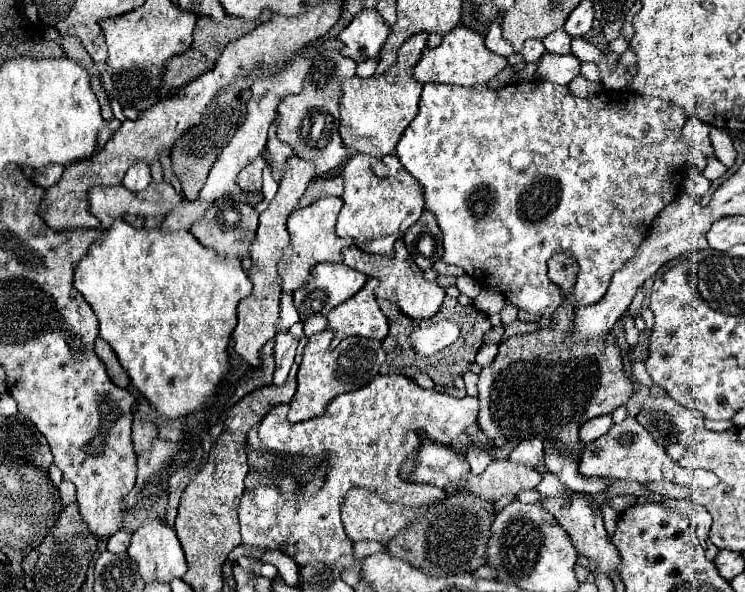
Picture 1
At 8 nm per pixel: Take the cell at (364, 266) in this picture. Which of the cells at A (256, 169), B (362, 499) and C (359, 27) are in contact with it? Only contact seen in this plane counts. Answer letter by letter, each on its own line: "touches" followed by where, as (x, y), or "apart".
A: apart
B: apart
C: apart

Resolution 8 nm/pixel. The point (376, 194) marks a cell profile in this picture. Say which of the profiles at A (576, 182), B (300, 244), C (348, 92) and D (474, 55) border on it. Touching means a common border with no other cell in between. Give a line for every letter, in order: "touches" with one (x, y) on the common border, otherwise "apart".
A: touches (417, 181)
B: touches (337, 219)
C: touches (368, 157)
D: apart

